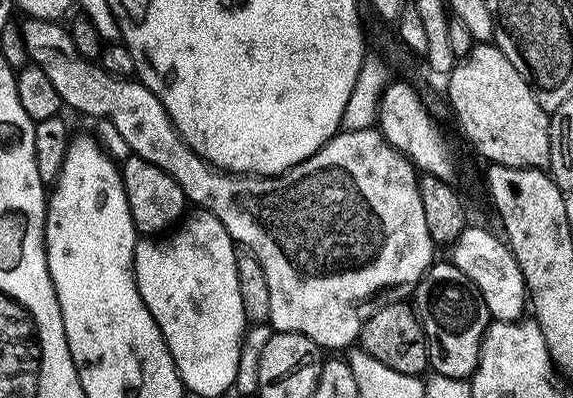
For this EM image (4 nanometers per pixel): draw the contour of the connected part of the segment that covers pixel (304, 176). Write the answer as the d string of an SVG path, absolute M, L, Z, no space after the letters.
M36 18L24 21L24 23L23 46L27 49L28 56L31 57L28 58L30 65L41 68L41 72L45 72L45 76L49 76L49 80L53 83L53 88L57 88L57 96L61 96L64 107L70 108L72 106L77 113L88 114L91 118L108 118L115 125L116 132L123 137L124 144L131 149L130 153L134 157L144 158L152 166L161 168L166 174L173 176L173 180L177 180L181 184L188 203L192 207L198 208L205 214L215 214L217 220L221 220L221 224L225 224L225 232L229 232L229 236L235 241L236 247L242 248L246 253L252 254L260 261L261 267L265 270L265 277L268 280L269 295L272 301L272 314L269 325L274 333L300 334L309 340L313 340L327 352L339 352L335 350L350 351L362 339L365 324L374 316L377 307L380 305L379 297L382 294L391 294L394 290L401 289L402 286L408 286L408 288L418 286L421 279L429 272L429 268L435 265L437 261L437 255L435 255L437 247L435 241L431 238L429 224L425 220L425 204L421 204L421 192L419 191L420 171L415 169L415 165L400 150L394 150L378 129L340 132L323 149L318 150L312 158L305 160L299 166L293 167L289 172L278 174L276 178L229 174L215 169L200 154L193 152L187 147L183 137L179 135L179 129L171 122L171 117L165 112L159 97L148 86L144 86L138 80L114 78L112 74L103 70L102 65L87 62L82 58L77 48L74 47L70 33L62 25L53 22L42 22Z

